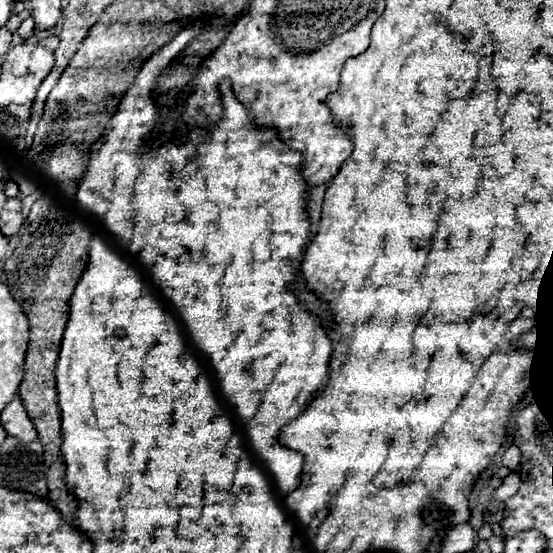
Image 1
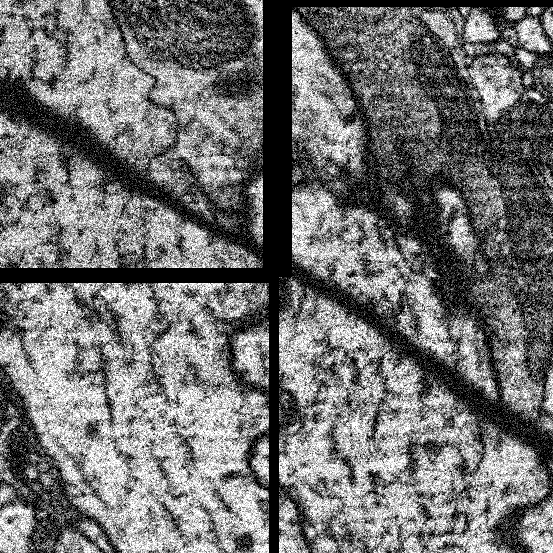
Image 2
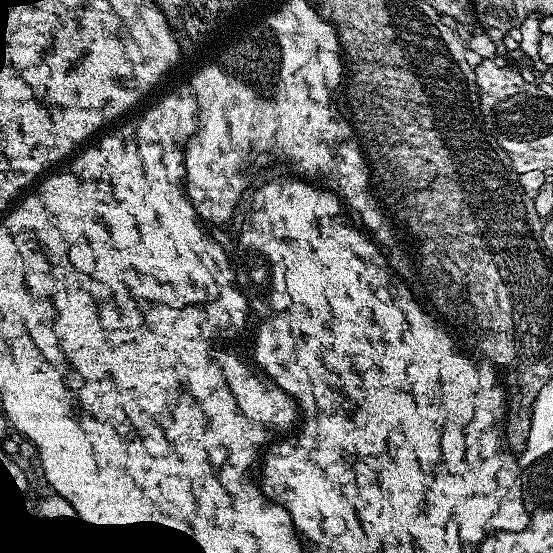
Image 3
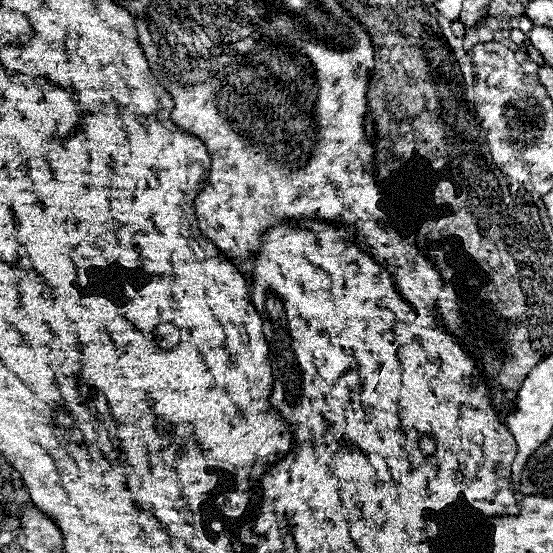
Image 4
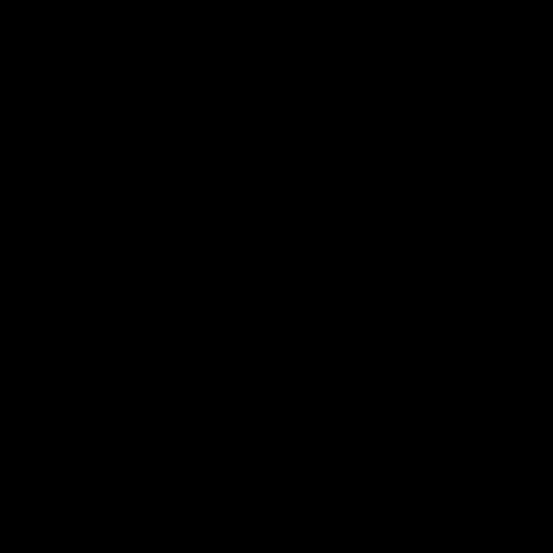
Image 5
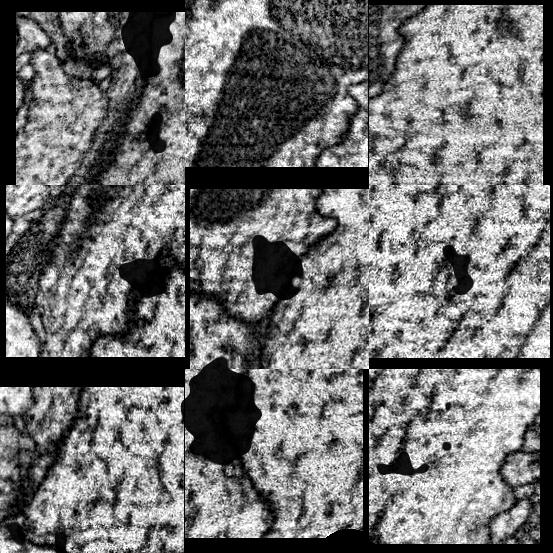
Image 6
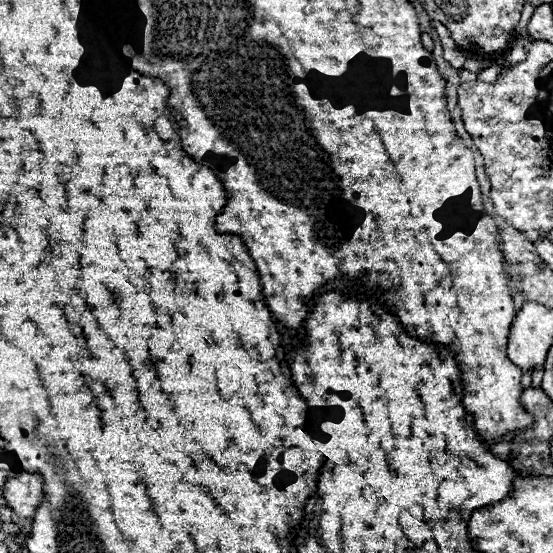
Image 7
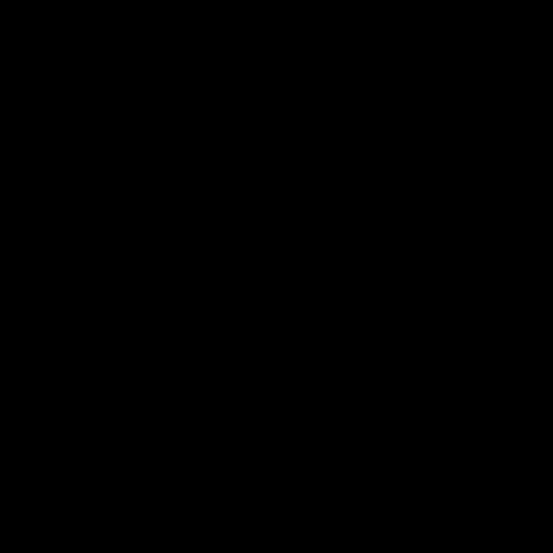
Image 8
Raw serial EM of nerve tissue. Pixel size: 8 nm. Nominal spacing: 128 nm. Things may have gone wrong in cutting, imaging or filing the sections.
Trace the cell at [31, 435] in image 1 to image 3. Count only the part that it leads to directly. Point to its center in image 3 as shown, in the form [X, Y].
[552, 422]

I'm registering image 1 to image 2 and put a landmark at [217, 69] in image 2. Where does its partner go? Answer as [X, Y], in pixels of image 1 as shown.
[287, 62]

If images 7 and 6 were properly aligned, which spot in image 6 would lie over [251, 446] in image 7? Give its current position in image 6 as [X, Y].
[301, 429]

